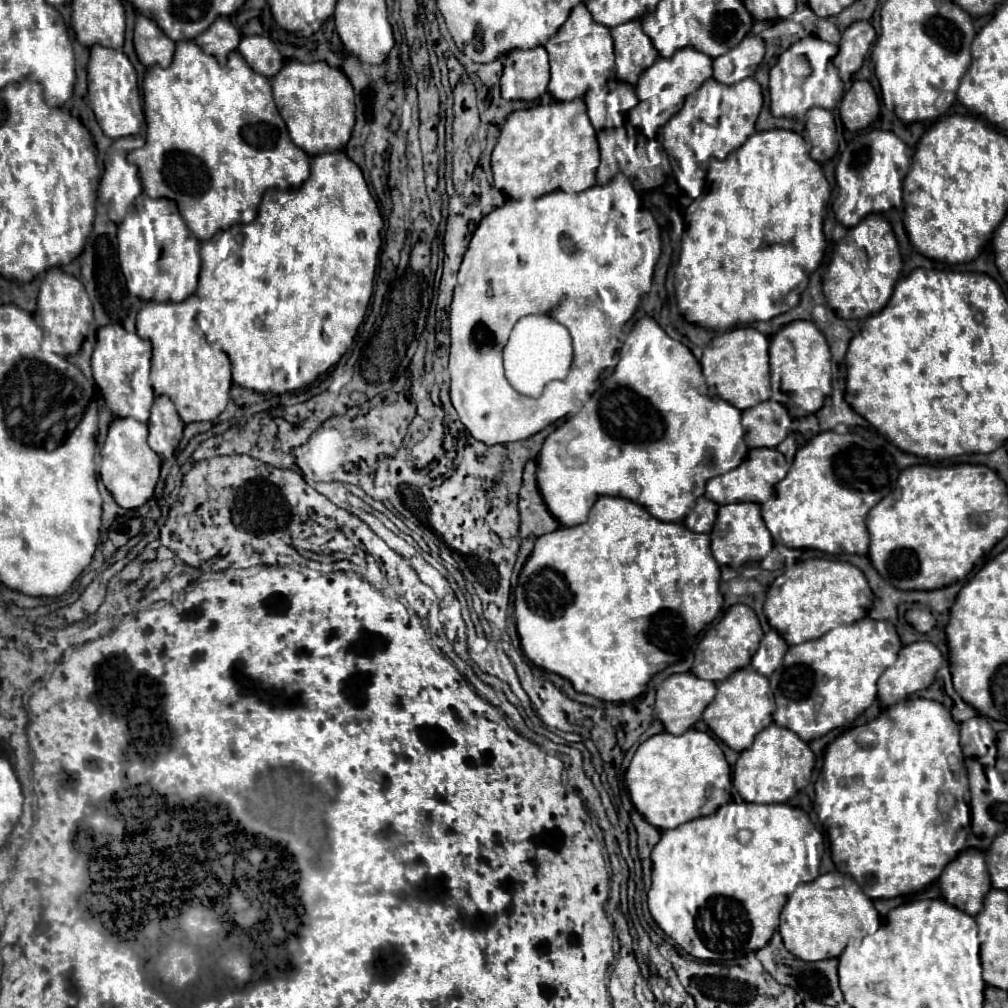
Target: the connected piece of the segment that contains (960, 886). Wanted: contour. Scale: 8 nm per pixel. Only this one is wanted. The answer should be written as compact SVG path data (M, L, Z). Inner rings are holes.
M978 849L962 851L940 875L940 893L950 905L968 915L982 909L984 897L992 889L984 855Z

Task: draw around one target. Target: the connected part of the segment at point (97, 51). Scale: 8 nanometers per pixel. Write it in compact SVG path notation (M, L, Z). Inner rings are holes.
M94 45L90 49L90 63L87 66L88 103L96 115L98 125L110 139L120 139L140 133L144 124L142 100L136 71L124 51Z

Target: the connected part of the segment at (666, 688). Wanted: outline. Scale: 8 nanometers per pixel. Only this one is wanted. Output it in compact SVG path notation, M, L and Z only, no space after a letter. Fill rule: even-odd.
M694 673L670 675L666 681L660 683L660 687L656 691L654 713L664 723L664 729L668 733L682 735L684 731L688 731L690 727L694 727L694 723L698 719L702 719L702 711L712 703L714 695L716 695L716 685L710 683L710 681L698 679Z

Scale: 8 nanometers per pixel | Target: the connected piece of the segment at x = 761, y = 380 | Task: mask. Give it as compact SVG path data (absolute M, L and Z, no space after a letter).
M740 327L728 333L714 337L700 359L702 371L706 377L706 385L718 397L744 411L766 399L770 399L770 365L768 365L768 337L756 331L754 327Z

